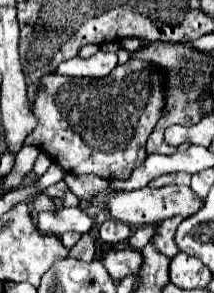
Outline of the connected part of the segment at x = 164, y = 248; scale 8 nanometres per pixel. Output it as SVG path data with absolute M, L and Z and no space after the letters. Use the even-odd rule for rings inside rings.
M174 216L174 218L170 218L170 220L164 220L162 222L162 228L158 230L158 234L156 234L156 238L154 238L154 244L156 244L156 248L162 252L162 254L166 254L168 258L174 258L180 250L178 250L178 246L174 244L174 232L176 232L176 228L178 228L178 224L184 220L184 216Z

